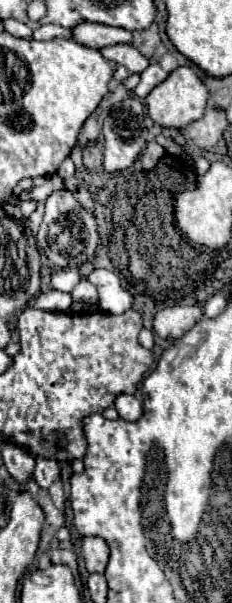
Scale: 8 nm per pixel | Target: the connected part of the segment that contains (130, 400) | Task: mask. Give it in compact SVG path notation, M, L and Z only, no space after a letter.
M120 394L116 398L116 402L114 402L114 408L118 410L122 420L134 422L134 420L138 420L142 416L142 402L132 394Z

